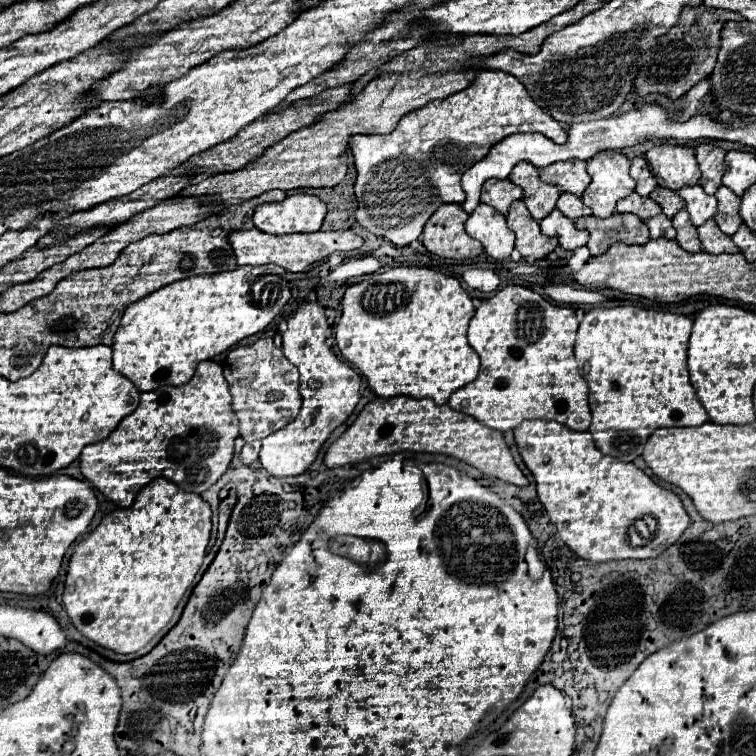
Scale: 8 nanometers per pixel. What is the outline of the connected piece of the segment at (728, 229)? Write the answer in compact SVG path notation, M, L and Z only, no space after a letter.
M720 186L716 192L716 200L718 200L718 210L716 210L716 222L720 226L720 230L728 236L732 236L740 224L742 218L738 216L738 206L740 206L740 198L726 186Z

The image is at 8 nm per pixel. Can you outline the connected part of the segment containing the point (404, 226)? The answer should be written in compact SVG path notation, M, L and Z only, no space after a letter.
M480 70L472 84L444 100L428 102L426 106L404 114L398 126L386 136L352 136L350 150L354 154L356 164L356 184L354 194L358 198L358 212L356 220L370 230L372 234L396 244L406 246L416 240L428 218L436 212L440 204L446 202L464 202L464 190L460 188L460 176L468 170L474 162L484 158L492 144L498 140L516 134L516 132L540 132L556 144L566 142L566 130L560 126L552 116L542 112L532 98L528 96L526 88L510 74L502 70Z

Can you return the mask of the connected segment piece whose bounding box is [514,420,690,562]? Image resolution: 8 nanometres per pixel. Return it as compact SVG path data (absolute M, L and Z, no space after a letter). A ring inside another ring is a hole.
M524 420L520 426L516 426L514 436L526 468L536 478L536 490L542 506L546 508L550 520L556 524L560 538L580 558L592 562L608 562L608 560L624 560L624 558L656 558L668 546L672 546L688 528L690 522L688 514L674 492L654 484L652 478L646 476L632 462L620 462L612 456L600 454L600 450L592 442L590 432L574 432L558 422L548 422L548 420ZM646 514L658 522L656 534L646 546L630 546L628 530L638 518Z

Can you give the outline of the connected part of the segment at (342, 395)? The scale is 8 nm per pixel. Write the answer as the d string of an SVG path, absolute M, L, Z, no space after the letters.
M312 302L300 306L300 310L288 320L288 328L282 334L282 352L300 372L302 408L290 424L262 440L260 462L276 478L290 478L306 472L308 466L316 460L320 446L334 428L346 422L360 400L360 374L346 362L338 360L338 356L324 342L331 332L324 308L318 302Z

